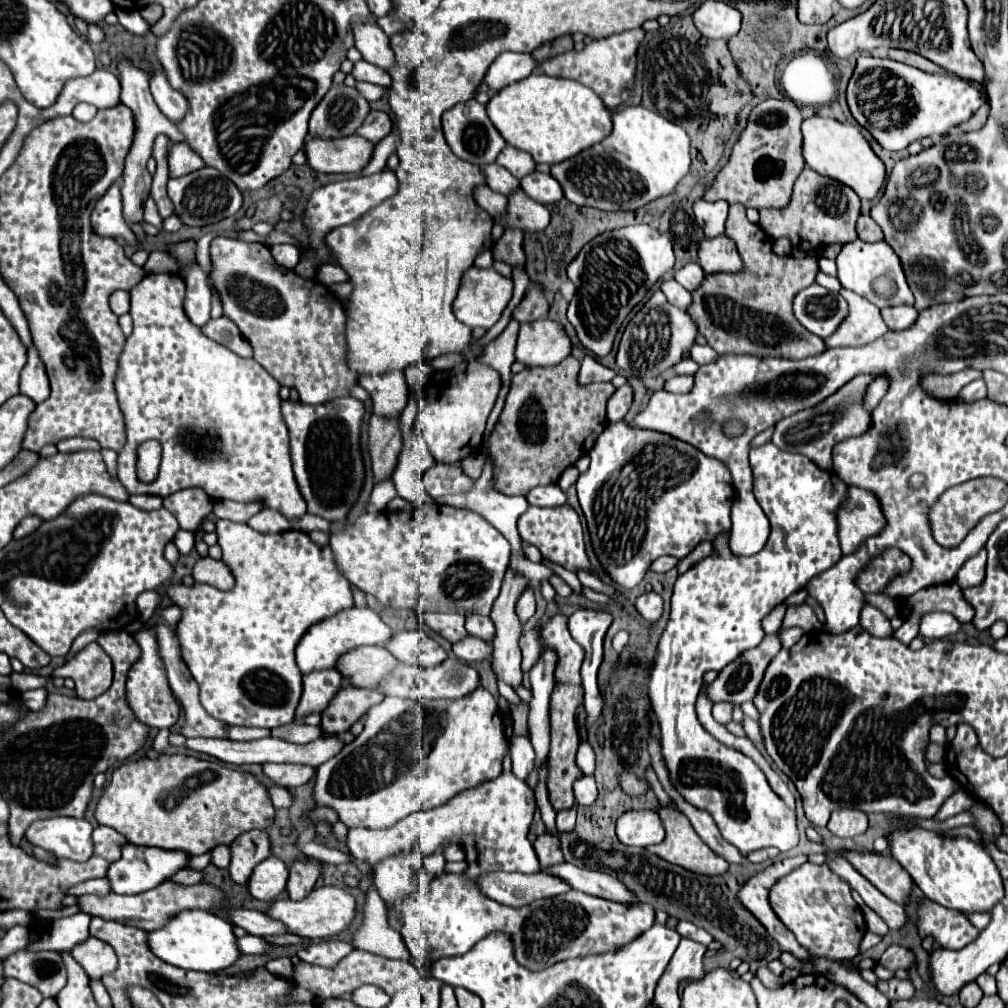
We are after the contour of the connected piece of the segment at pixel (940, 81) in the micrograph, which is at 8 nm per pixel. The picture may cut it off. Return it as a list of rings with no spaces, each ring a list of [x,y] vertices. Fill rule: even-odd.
[[[862,55],[858,57],[856,69],[848,81],[846,101],[852,117],[884,149],[902,151],[922,137],[946,135],[948,129],[970,119],[972,113],[984,103],[984,95],[968,81],[964,83],[962,79],[950,75],[930,75],[892,59]]]

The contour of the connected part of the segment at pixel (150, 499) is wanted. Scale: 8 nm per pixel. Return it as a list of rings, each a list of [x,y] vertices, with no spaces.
[[[130,495],[130,503],[138,509],[160,509],[162,497],[156,495]]]

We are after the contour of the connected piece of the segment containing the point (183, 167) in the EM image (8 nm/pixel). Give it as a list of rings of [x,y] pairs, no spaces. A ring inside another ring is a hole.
[[[174,143],[168,151],[168,169],[170,177],[182,177],[196,169],[202,169],[204,161],[196,151],[192,151],[186,143]]]

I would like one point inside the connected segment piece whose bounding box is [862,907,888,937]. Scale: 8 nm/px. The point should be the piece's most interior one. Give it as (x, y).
(875, 924)

